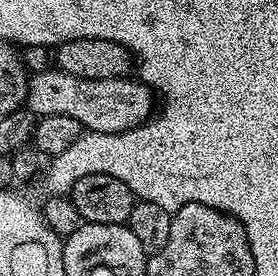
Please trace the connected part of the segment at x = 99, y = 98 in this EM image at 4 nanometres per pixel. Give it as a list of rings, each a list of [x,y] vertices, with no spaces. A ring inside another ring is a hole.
[[[58,69],[34,73],[27,81],[26,110],[32,116],[60,115],[74,117],[87,131],[97,133],[121,133],[146,123],[153,114],[153,92],[138,78],[89,81],[85,77],[73,77]]]

